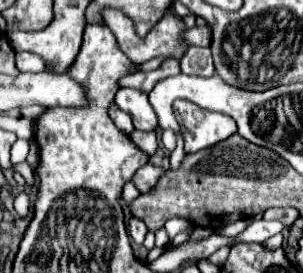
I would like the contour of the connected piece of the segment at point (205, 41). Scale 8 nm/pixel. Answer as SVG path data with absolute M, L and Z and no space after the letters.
M208 26L186 28L181 35L189 46L209 47L211 43L211 31Z

